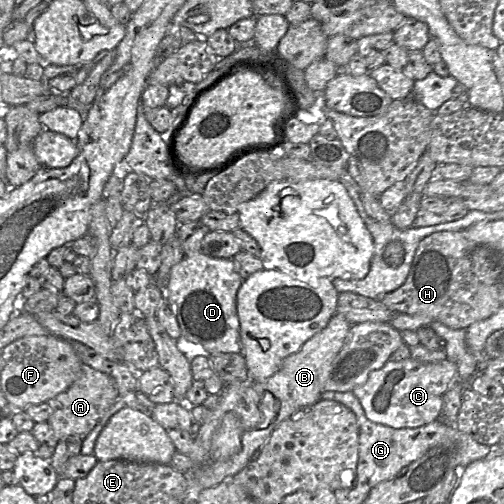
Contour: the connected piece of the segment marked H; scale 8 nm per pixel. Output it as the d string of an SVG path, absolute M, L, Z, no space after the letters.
M441 231L420 241L406 281L395 291L374 300L381 301L394 312L425 315L448 327L466 329L474 322L488 318L501 307L499 295L502 284L503 270L495 251L468 240L463 231Z

